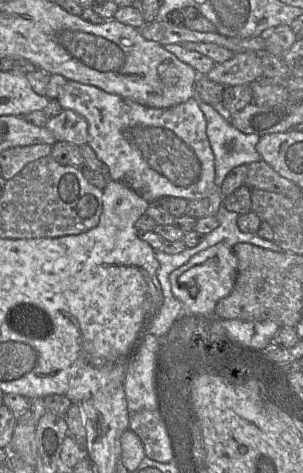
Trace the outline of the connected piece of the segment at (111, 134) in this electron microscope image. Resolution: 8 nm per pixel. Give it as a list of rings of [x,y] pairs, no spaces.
[[[68,81],[57,100],[62,110],[75,111],[87,120],[87,144],[108,166],[110,180],[126,185],[147,202],[164,196],[198,200],[208,198],[214,189],[214,155],[206,133],[206,119],[196,97],[171,108],[157,109],[109,94],[95,86]]]

